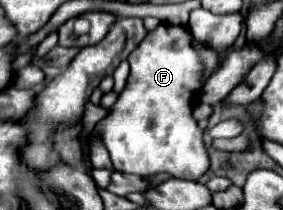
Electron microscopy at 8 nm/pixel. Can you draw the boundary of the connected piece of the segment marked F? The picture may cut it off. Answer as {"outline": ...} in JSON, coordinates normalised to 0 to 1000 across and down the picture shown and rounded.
{"outline":[[[565,114],[544,152],[530,152],[502,190],[502,210],[473,238],[473,257],[459,257],[452,295],[459,295],[459,371],[445,419],[396,505],[396,533],[346,581],[346,629],[360,638],[360,667],[389,724],[403,810],[481,829],[502,848],[580,819],[615,848],[700,857],[735,810],[742,752],[714,667],[721,629],[700,610],[693,571],[671,543],[686,476],[714,419],[714,390],[700,381],[714,314],[693,238],[671,229],[671,143],[650,124]]]}

